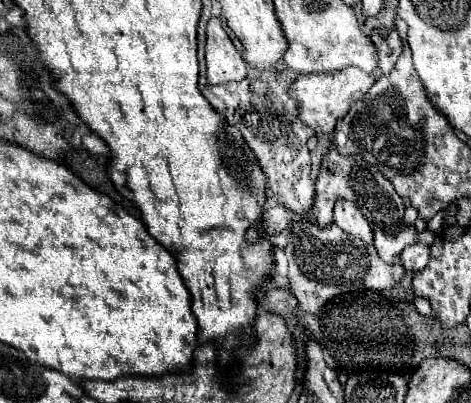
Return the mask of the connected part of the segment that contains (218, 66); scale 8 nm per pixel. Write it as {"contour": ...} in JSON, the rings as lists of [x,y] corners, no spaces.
{"contour":[[[211,17],[211,21],[207,23],[205,57],[207,57],[207,81],[211,85],[243,81],[247,77],[241,53],[237,51],[237,47],[233,45],[231,37],[227,35],[217,17]]]}

